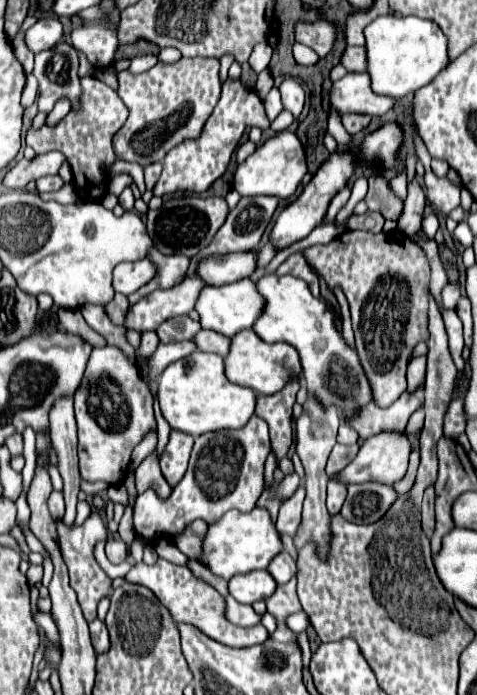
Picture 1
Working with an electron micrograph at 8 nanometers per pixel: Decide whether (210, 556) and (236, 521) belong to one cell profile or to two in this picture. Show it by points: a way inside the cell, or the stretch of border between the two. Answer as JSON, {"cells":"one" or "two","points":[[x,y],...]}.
{"cells":"one","points":[[214,556]]}

